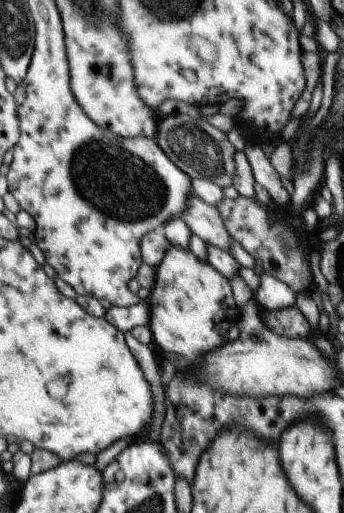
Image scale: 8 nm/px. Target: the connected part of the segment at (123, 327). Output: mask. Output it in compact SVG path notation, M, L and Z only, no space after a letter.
M146 300L131 306L110 306L103 315L105 320L118 331L131 331L134 327L149 324L149 307Z

